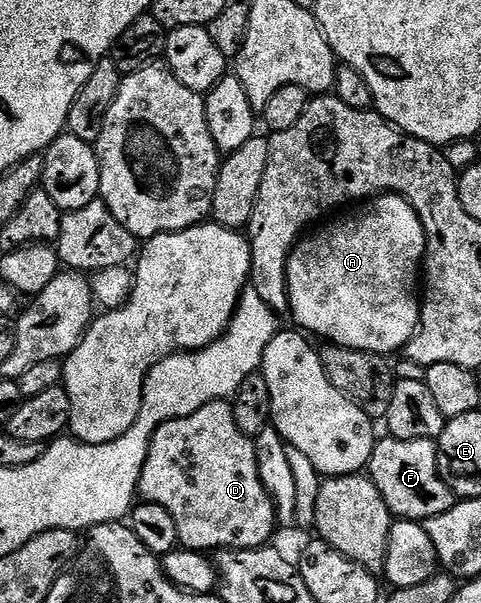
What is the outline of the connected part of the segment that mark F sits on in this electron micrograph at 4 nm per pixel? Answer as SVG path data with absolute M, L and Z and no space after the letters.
M384 435L377 440L368 461L367 476L372 478L374 487L386 499L386 507L393 518L402 521L429 521L434 515L451 511L458 498L452 488L442 479L436 458L437 442L426 439L398 439Z

